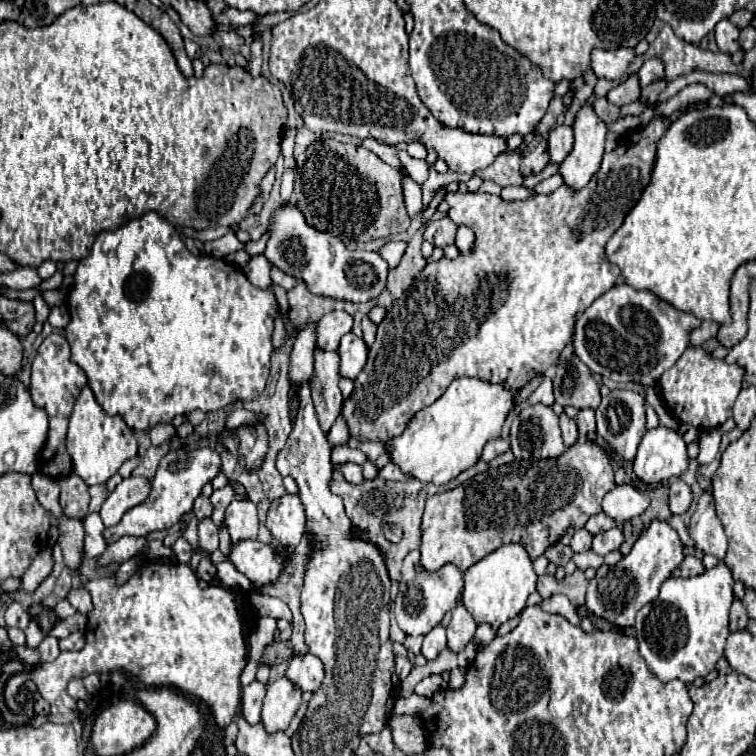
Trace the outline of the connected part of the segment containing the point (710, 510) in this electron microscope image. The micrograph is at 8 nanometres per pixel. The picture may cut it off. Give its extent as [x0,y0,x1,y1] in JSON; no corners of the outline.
[688,490,728,558]

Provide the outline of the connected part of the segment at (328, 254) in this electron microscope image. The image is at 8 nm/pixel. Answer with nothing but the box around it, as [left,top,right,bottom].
[264,202,388,302]

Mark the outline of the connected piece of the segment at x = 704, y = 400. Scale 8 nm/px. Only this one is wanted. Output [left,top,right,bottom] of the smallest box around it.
[658,344,742,432]

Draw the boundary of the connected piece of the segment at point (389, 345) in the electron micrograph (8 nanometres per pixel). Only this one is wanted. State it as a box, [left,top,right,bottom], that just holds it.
[342,116,668,442]

